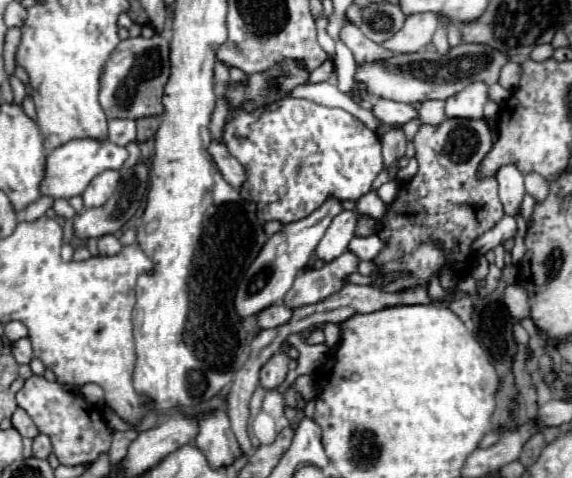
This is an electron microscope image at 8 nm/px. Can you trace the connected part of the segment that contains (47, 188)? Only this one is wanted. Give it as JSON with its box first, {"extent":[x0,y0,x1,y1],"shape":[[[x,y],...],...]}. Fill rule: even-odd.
{"extent":[41,139,127,199],"shape":[[[73,139],[57,149],[53,149],[45,159],[45,177],[41,179],[41,195],[51,199],[71,199],[81,195],[89,181],[107,171],[107,169],[121,169],[127,159],[127,149],[115,145],[111,141],[93,141],[93,139]]]}

